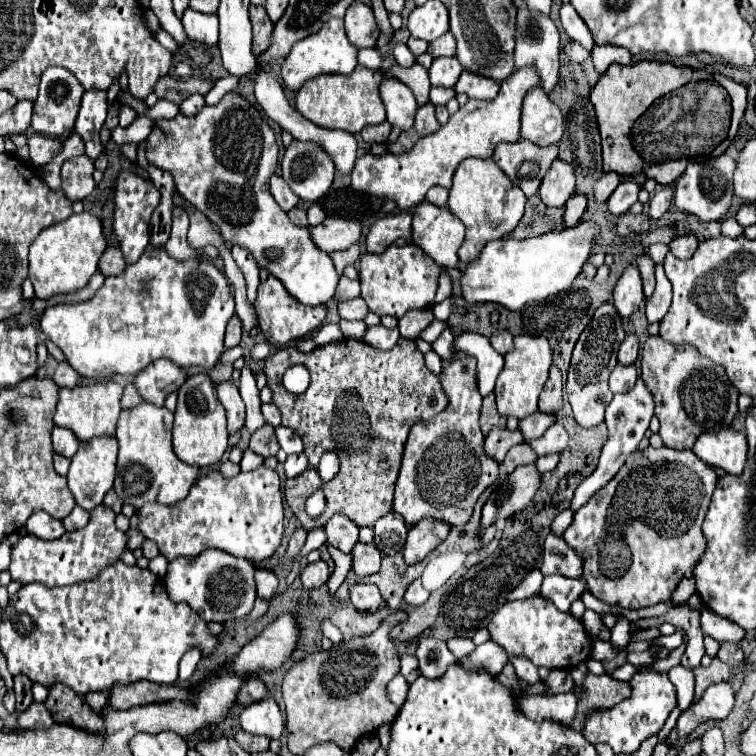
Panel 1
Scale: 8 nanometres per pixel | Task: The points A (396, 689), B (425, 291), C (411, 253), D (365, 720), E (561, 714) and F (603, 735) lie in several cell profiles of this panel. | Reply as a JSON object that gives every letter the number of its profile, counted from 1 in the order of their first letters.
{"A":1,"B":2,"C":2,"D":3,"E":4,"F":5}

